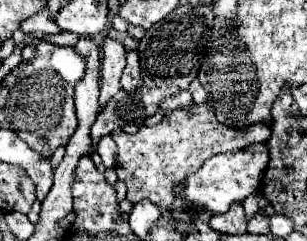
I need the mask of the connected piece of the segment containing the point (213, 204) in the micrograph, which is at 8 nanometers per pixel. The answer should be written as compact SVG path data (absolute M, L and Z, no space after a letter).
M256 143L250 149L234 151L234 153L224 153L208 159L196 173L188 175L184 179L184 189L182 189L182 203L190 209L204 209L212 215L216 213L226 213L232 203L244 201L260 183L262 173L266 171L268 163L268 147L266 143Z

